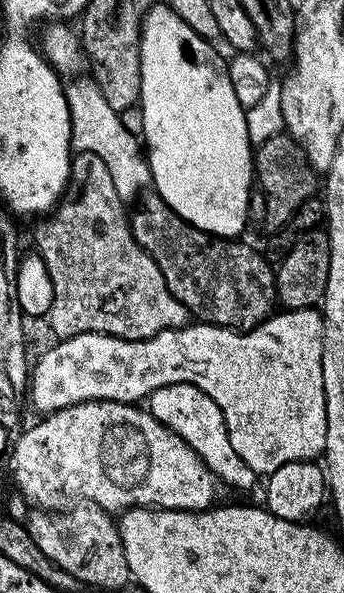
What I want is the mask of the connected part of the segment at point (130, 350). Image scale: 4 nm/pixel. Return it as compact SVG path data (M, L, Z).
M316 308L291 309L288 311L277 311L264 321L256 329L248 331L238 331L236 329L223 329L219 325L212 323L190 323L184 325L182 329L168 329L154 337L148 337L142 341L128 341L122 337L112 337L102 333L84 333L74 337L66 337L58 340L57 345L53 345L41 358L36 358L31 369L29 387L27 390L28 400L33 400L33 405L38 409L38 414L48 415L54 413L56 409L65 409L68 405L78 405L84 401L123 401L126 403L137 403L148 398L150 393L155 392L159 387L168 385L194 385L199 387L217 404L219 411L225 420L227 435L231 439L231 447L235 447L235 452L239 454L239 459L251 467L251 471L258 475L268 475L279 471L287 463L296 461L311 461L322 456L324 443L326 442L327 416L324 407L322 364L320 362L321 340L323 339L323 323L321 314Z

